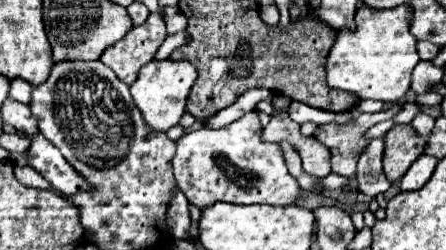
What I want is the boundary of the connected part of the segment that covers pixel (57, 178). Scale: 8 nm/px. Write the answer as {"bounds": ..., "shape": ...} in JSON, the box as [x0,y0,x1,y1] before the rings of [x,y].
{"bounds":[27,134,93,194],"shape":[[[37,134],[31,140],[27,158],[31,168],[35,168],[43,178],[47,178],[57,190],[65,194],[77,194],[93,188],[79,172],[73,170],[73,166],[61,156],[61,152],[43,134]]]}

